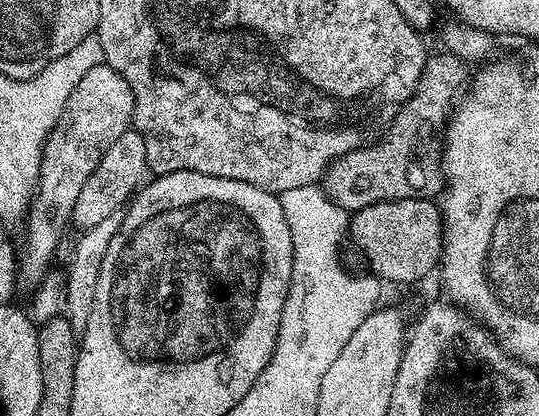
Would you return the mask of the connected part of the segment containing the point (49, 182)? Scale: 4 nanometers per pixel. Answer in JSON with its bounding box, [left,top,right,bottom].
[18,64,134,287]

